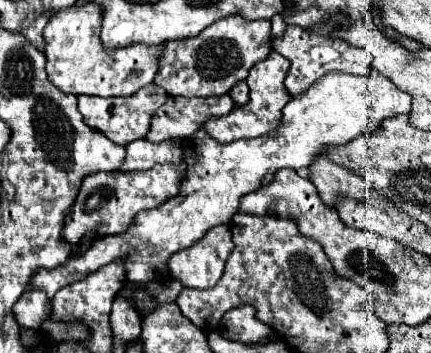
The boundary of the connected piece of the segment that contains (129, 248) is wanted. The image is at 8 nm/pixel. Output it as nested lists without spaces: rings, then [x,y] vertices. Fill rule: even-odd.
[[[372,70],[372,78],[356,78],[354,74],[328,72],[316,84],[312,84],[312,88],[308,92],[304,92],[304,96],[298,96],[298,98],[290,100],[290,104],[284,108],[282,124],[274,132],[268,132],[268,134],[264,134],[260,138],[252,138],[252,140],[238,140],[238,142],[230,142],[230,144],[220,144],[208,132],[200,130],[200,132],[182,140],[186,176],[182,178],[180,192],[176,196],[168,198],[164,204],[160,204],[152,210],[138,212],[134,216],[134,222],[128,226],[128,230],[124,230],[122,234],[116,234],[116,236],[98,238],[80,256],[74,256],[74,258],[66,260],[64,264],[60,264],[56,268],[50,268],[50,270],[38,268],[34,272],[34,276],[30,278],[28,288],[30,290],[44,290],[48,294],[48,300],[52,302],[54,294],[60,288],[64,288],[72,282],[84,280],[88,274],[92,274],[92,272],[100,270],[102,266],[106,266],[110,262],[116,262],[116,260],[124,260],[124,274],[126,274],[128,282],[148,284],[148,280],[160,280],[164,274],[168,274],[168,258],[174,252],[196,244],[198,240],[202,240],[206,236],[206,232],[210,228],[220,226],[220,224],[230,224],[232,216],[240,208],[240,198],[258,190],[260,186],[268,186],[274,180],[274,174],[280,168],[300,170],[300,168],[310,166],[314,156],[324,152],[328,146],[342,146],[342,144],[346,144],[346,142],[350,142],[350,140],[354,140],[362,134],[370,134],[370,132],[378,130],[384,118],[398,116],[398,114],[408,114],[410,112],[410,102],[412,100],[406,92],[396,88],[392,84],[392,80],[388,80],[386,76],[382,76],[376,70]]]

